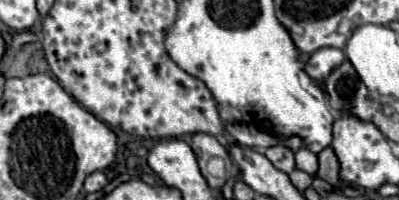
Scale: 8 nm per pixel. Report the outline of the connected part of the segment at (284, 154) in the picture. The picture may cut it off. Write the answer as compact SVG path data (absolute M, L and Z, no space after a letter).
M282 143L274 145L274 147L268 147L264 151L264 155L272 161L272 165L276 169L280 169L284 173L292 173L296 169L296 165L294 165L294 151L290 147L282 145Z

